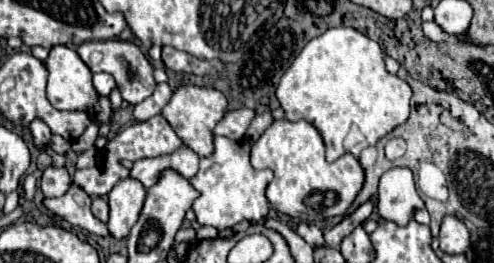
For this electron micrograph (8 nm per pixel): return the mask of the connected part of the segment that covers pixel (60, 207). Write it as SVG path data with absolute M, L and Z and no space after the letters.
M76 183L70 185L70 189L62 195L62 197L54 197L54 199L44 199L44 207L54 215L60 217L64 221L68 221L70 225L82 227L94 235L108 235L108 229L104 223L100 223L92 211L90 211L90 195L86 195L86 191L82 191L82 187L78 187Z

